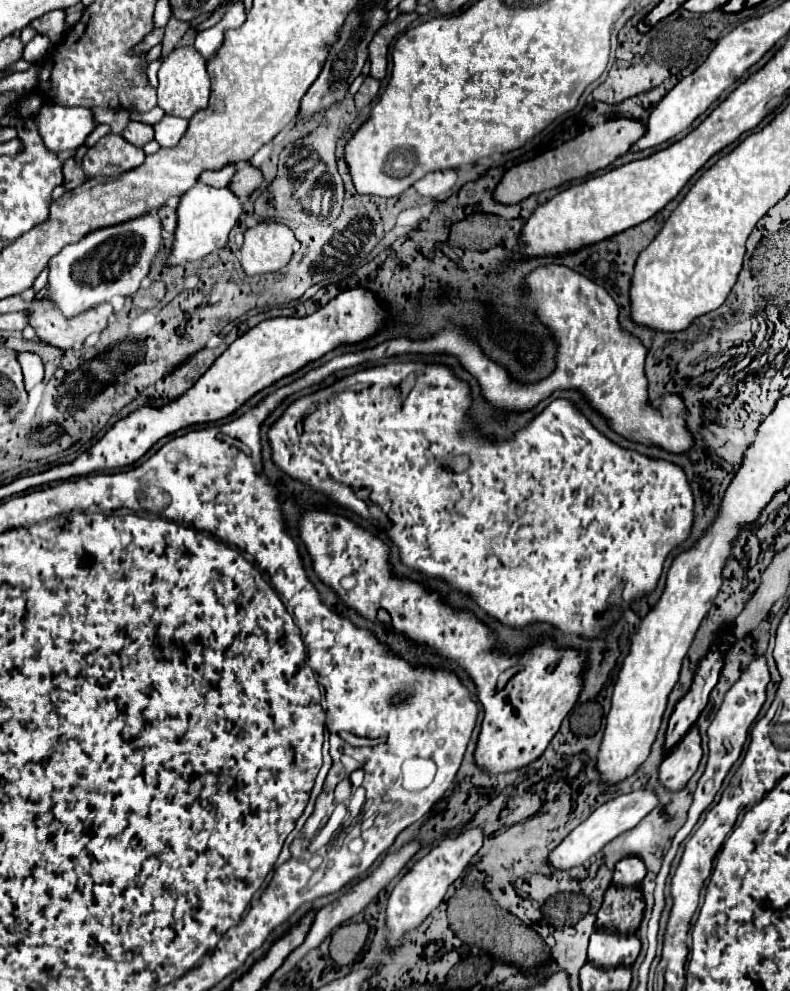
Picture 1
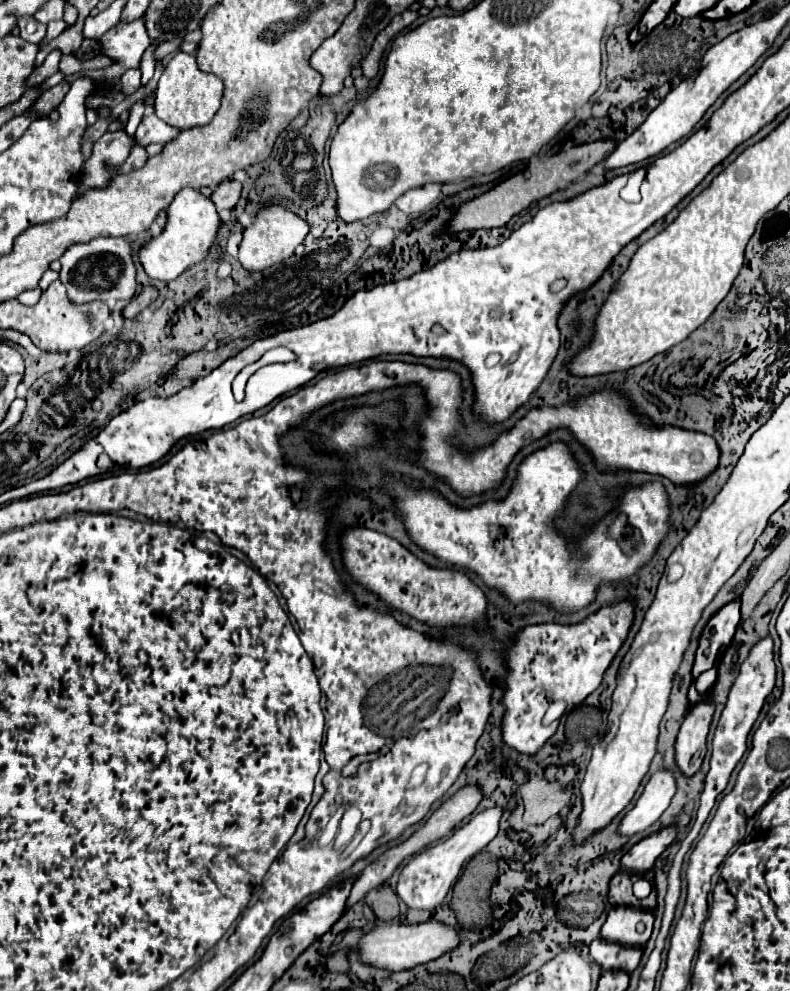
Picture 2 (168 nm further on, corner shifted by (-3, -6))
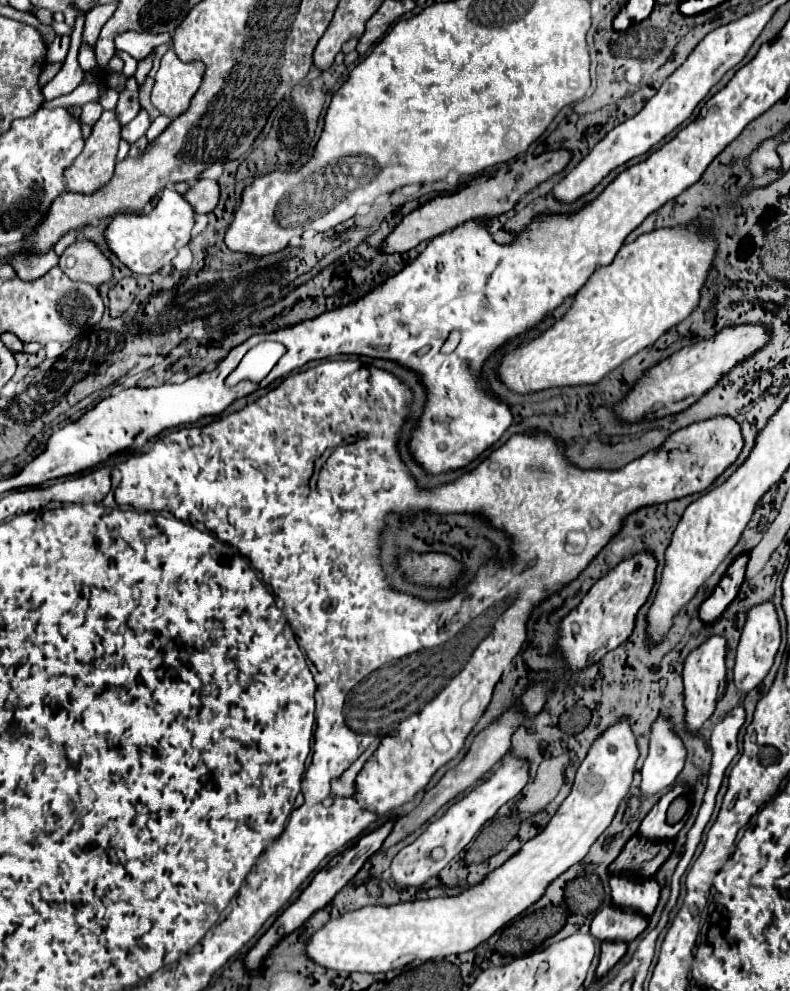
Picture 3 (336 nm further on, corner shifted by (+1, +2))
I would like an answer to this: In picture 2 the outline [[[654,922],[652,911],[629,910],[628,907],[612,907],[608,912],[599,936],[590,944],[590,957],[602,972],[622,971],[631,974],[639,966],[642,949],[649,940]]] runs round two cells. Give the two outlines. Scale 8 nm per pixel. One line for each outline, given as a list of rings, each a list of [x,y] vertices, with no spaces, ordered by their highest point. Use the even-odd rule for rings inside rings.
[[[612,907],[598,938],[618,947],[642,950],[649,940],[654,922],[652,911],[629,910],[628,907]]]
[[[598,937],[590,944],[590,957],[599,965],[602,972],[622,971],[631,974],[639,966],[642,954],[642,950],[604,943],[604,940]]]

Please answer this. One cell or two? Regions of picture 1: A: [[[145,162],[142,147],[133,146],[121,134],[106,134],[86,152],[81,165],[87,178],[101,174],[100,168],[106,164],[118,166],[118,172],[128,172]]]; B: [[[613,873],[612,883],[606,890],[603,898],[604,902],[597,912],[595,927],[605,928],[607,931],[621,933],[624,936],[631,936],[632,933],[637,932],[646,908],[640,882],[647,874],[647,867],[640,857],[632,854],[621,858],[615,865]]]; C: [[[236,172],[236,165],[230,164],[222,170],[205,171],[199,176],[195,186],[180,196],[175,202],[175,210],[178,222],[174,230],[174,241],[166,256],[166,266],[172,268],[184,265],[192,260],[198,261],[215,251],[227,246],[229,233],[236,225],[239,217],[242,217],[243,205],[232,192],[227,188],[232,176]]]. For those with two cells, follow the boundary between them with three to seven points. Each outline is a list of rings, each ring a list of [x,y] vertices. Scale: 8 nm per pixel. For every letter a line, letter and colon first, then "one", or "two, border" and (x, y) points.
A: one
B: two, border (612, 883), (622, 886), (639, 883)
C: two, border (199, 182), (214, 187), (226, 187)

